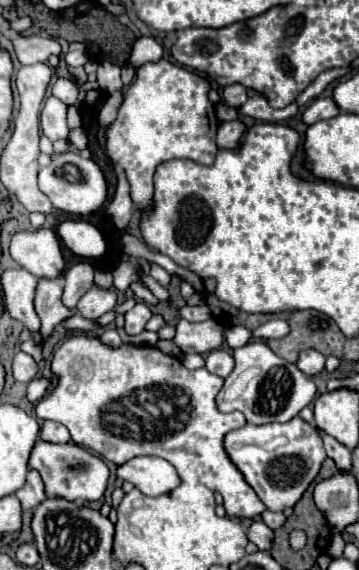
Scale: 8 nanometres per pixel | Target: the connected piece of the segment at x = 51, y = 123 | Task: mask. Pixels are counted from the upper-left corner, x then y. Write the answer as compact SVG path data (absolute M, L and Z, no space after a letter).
M48 97L48 99L44 101L42 113L40 113L40 127L42 127L42 133L44 133L50 141L68 137L66 109L68 109L68 107L66 107L60 99L56 99L56 97Z

